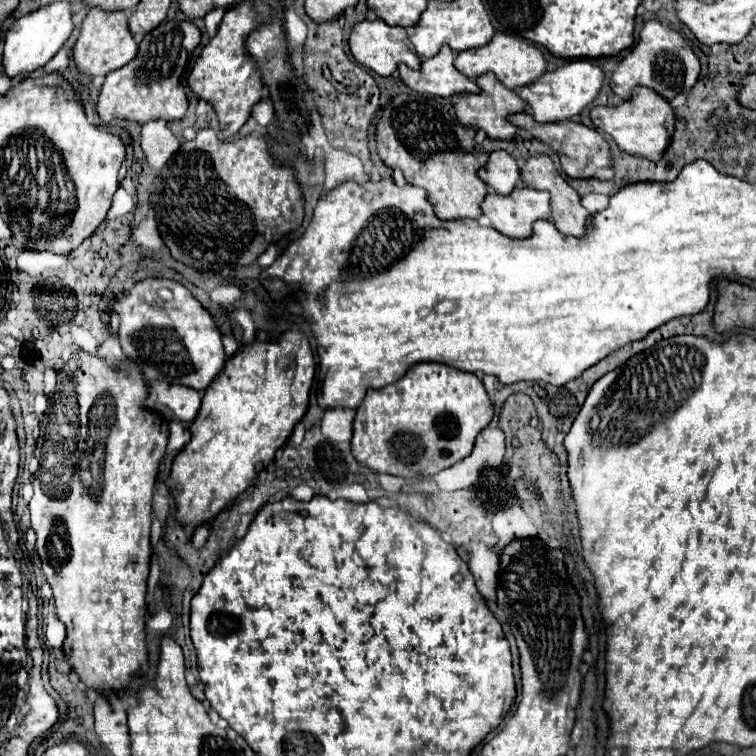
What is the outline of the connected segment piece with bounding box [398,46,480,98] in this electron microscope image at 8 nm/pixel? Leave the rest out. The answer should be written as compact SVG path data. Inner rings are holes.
M442 46L436 56L426 58L420 64L420 70L412 70L406 64L400 64L400 78L408 88L420 94L450 98L460 92L478 92L480 88L476 82L454 68L454 56L456 54L448 46Z

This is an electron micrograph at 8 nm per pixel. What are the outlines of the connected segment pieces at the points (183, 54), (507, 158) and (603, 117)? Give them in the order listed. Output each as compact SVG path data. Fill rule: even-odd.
M190 20L162 22L148 32L138 44L138 54L132 62L110 72L98 96L96 112L104 124L112 120L130 120L146 124L150 120L182 120L188 110L188 98L184 92L184 70L192 50L200 44L200 30Z
M496 150L488 156L478 176L486 182L486 186L496 190L498 194L508 194L516 188L520 180L520 170L516 166L516 160L508 152Z
M636 86L632 90L632 98L622 102L620 106L596 106L590 110L590 120L598 130L604 130L612 136L612 140L618 144L620 150L626 154L642 156L648 160L660 160L662 152L666 150L672 130L674 130L674 112L670 104L660 98L654 90L648 90L644 86Z

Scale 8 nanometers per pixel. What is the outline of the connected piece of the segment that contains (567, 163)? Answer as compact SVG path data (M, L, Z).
M526 112L512 114L512 116L508 116L508 120L514 126L528 130L534 138L538 138L546 146L550 146L560 156L560 168L562 168L562 172L566 176L570 176L570 178L592 178L592 174L598 168L608 168L610 166L610 148L608 148L606 140L594 128L586 128L584 124L570 122L570 120L550 122L550 124L538 124Z

